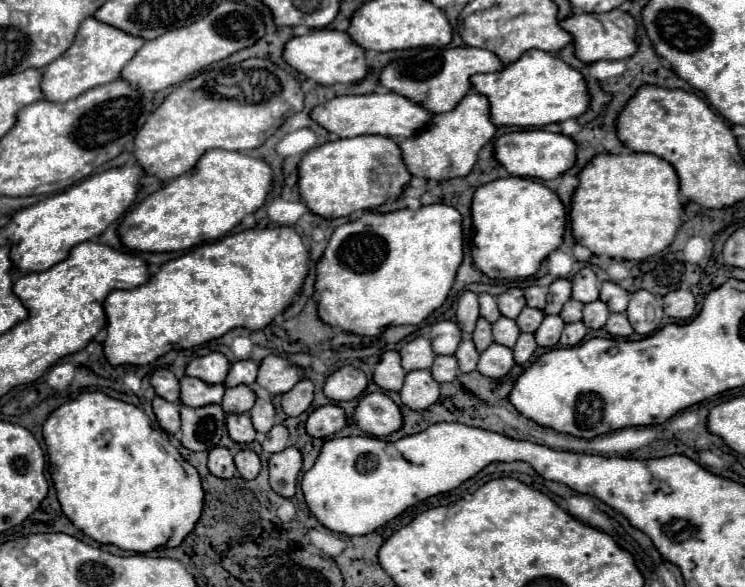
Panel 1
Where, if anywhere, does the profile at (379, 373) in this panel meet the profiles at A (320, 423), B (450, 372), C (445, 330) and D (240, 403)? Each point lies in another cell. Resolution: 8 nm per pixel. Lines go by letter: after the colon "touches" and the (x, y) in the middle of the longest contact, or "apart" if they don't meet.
A: apart
B: apart
C: apart
D: apart

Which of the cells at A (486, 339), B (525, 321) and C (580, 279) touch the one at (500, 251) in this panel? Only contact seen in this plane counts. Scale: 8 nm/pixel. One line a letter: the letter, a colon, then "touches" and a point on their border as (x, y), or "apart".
A: apart
B: apart
C: apart

